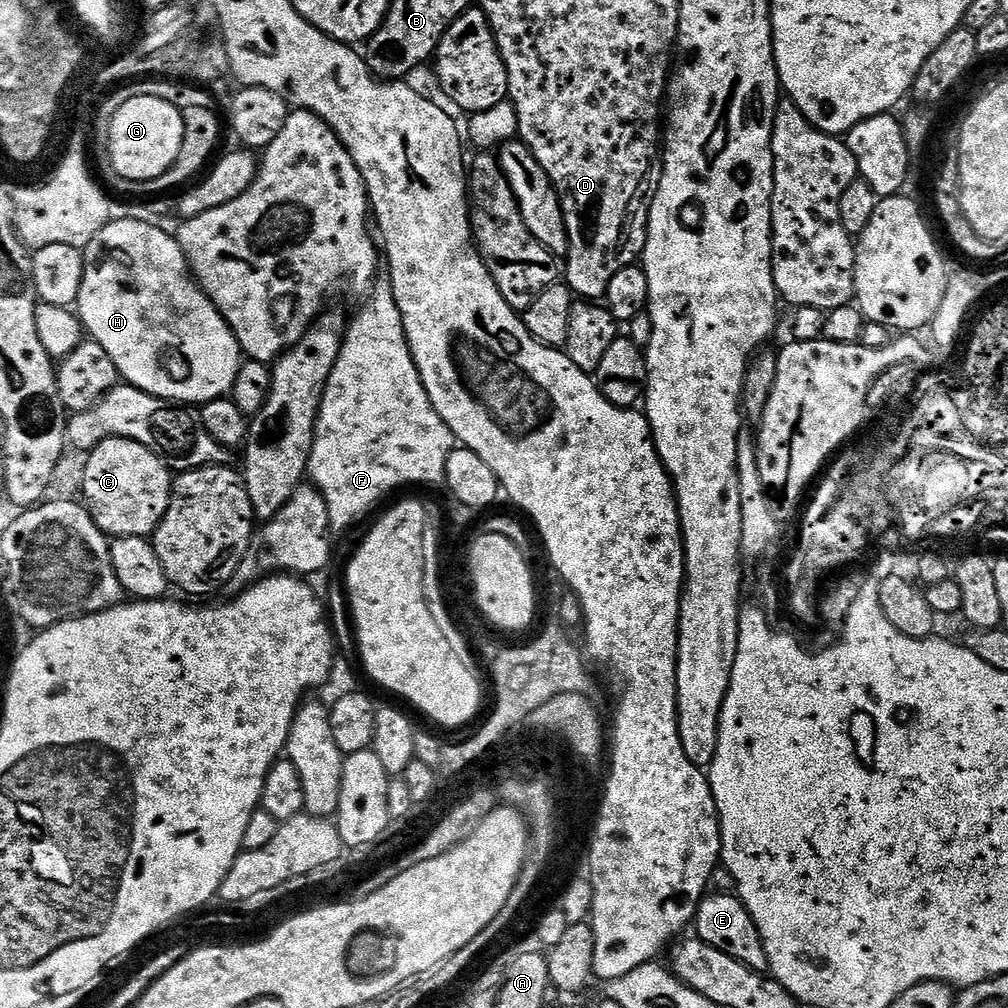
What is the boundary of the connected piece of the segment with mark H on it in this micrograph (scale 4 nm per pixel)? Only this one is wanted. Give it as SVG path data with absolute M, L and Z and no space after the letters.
M109 219L108 224L102 226L102 230L98 230L98 234L94 234L94 238L82 250L84 273L82 274L81 292L78 294L74 308L85 333L91 339L96 340L98 346L102 346L102 350L106 350L106 354L110 354L121 377L132 387L142 390L146 394L157 396L160 400L167 400L176 406L199 406L211 400L227 397L231 393L234 378L242 363L240 343L234 338L230 326L222 318L220 311L212 304L212 299L196 283L189 269L188 260L184 257L179 239L173 233L171 236L170 233L163 232L158 225L147 224L144 220L116 219Z

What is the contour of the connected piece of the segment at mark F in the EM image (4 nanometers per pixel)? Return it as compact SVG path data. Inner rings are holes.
M387 275L376 276L366 299L360 313L347 325L338 360L330 370L308 455L307 479L324 499L329 526L336 534L350 527L359 516L366 515L387 492L403 484L439 485L444 478L446 458L450 458L458 444L455 434L442 422L422 386Z

